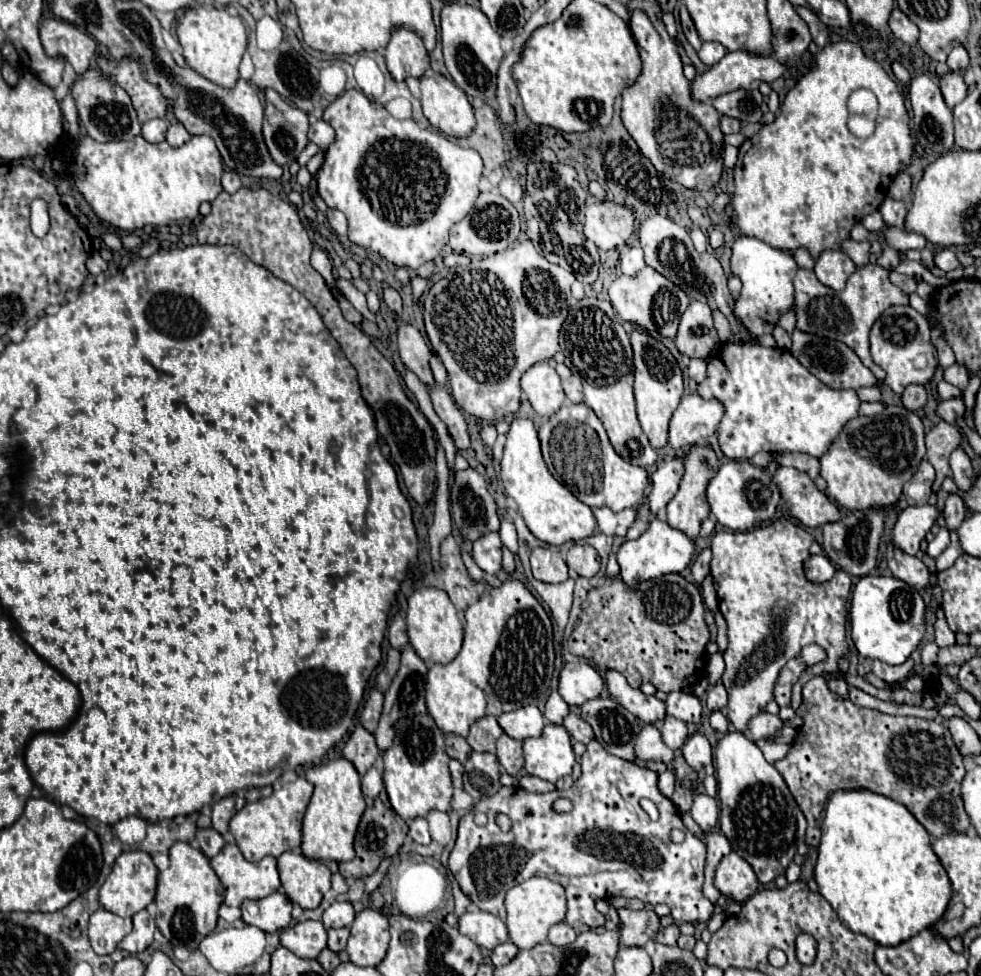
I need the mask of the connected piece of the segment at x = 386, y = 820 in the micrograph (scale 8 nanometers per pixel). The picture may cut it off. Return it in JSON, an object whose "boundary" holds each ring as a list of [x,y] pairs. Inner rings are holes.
{"boundary":[[[380,799],[374,801],[374,805],[370,809],[366,809],[366,813],[362,815],[362,821],[358,825],[358,833],[354,839],[354,849],[356,849],[356,857],[348,863],[340,863],[340,873],[342,877],[368,877],[372,873],[376,873],[378,865],[382,859],[392,857],[398,853],[398,849],[402,847],[406,839],[406,825],[398,819],[398,815],[386,807]]]}

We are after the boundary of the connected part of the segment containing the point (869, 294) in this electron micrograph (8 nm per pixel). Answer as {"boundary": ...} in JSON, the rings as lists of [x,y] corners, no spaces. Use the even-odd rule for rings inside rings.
{"boundary":[[[868,263],[864,267],[856,267],[856,271],[848,277],[848,283],[842,291],[832,291],[830,287],[822,285],[814,271],[798,269],[794,279],[794,305],[798,313],[798,329],[814,335],[822,335],[828,339],[836,339],[846,343],[860,359],[862,363],[876,375],[878,387],[884,383],[884,371],[874,365],[870,357],[868,347],[868,333],[874,325],[874,321],[880,317],[880,313],[894,305],[908,305],[908,295],[890,281],[890,271],[880,267],[878,263]]]}

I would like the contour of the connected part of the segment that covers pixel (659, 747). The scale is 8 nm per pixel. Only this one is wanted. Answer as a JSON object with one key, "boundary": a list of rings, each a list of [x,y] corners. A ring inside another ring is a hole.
{"boundary":[[[646,725],[642,727],[642,731],[636,737],[636,745],[634,745],[636,757],[640,761],[662,761],[662,763],[670,763],[674,759],[672,749],[668,749],[660,737],[660,731],[654,725]]]}

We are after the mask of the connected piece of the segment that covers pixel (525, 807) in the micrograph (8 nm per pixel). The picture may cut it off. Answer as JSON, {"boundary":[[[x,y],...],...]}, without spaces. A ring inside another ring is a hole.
{"boundary":[[[596,739],[586,745],[580,765],[582,775],[568,791],[528,793],[520,787],[502,787],[496,795],[484,797],[476,805],[476,811],[488,815],[484,827],[474,823],[474,811],[462,817],[448,867],[464,895],[482,911],[504,919],[504,895],[516,883],[524,883],[534,875],[546,875],[566,889],[566,923],[574,929],[580,925],[592,929],[602,927],[605,916],[596,909],[595,903],[612,897],[634,897],[652,905],[666,903],[676,923],[698,921],[698,909],[704,909],[704,897],[700,895],[706,865],[704,843],[684,827],[674,803],[658,791],[658,775],[610,755]],[[560,797],[572,801],[574,809],[570,813],[552,809],[552,803]],[[638,797],[648,797],[656,803],[660,811],[658,821],[650,821]],[[496,813],[510,817],[512,829],[508,833],[494,823]],[[674,827],[686,833],[684,843],[672,843],[670,831]],[[686,893],[698,895],[688,897],[686,905]]]}

